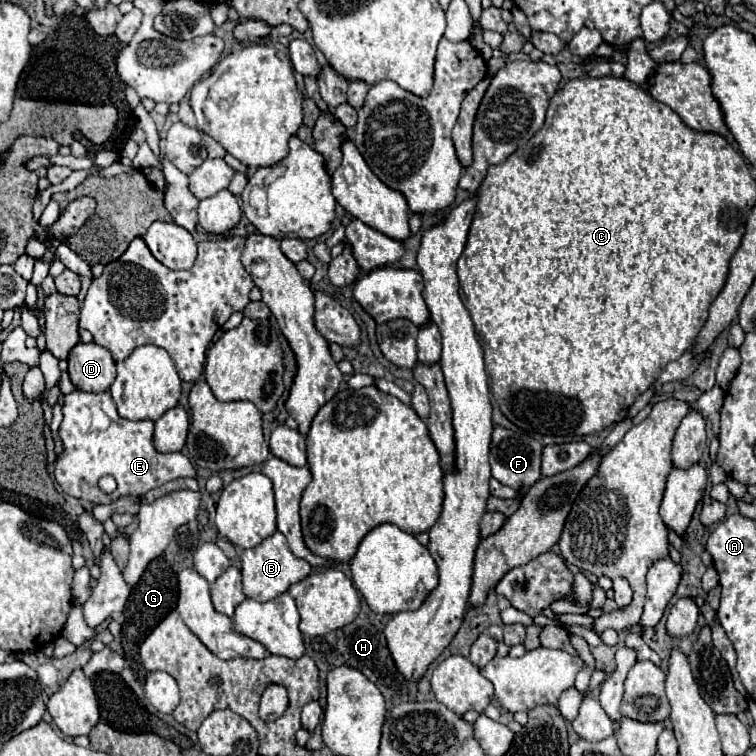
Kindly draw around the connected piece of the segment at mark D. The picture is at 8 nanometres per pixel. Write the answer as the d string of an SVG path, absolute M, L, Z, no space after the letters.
M78 342L70 350L68 374L72 384L84 392L104 392L116 378L116 364L110 352L98 344Z

